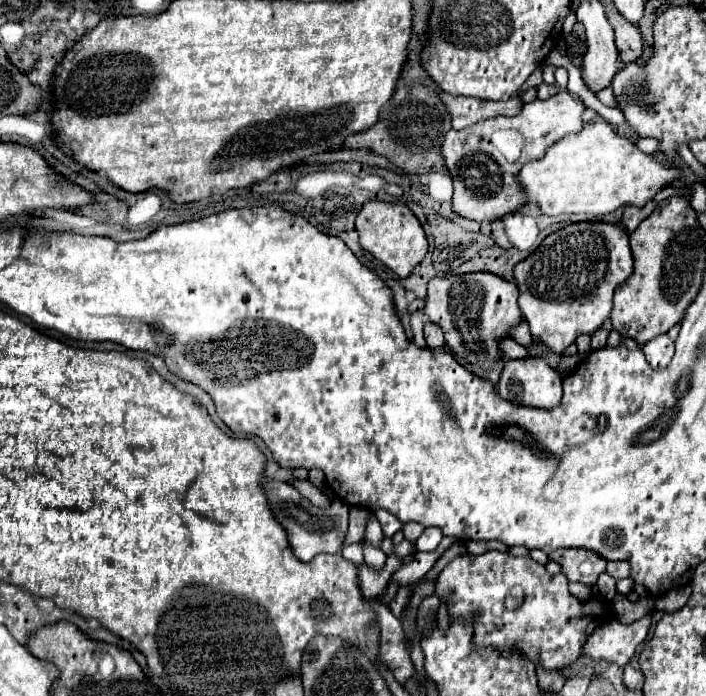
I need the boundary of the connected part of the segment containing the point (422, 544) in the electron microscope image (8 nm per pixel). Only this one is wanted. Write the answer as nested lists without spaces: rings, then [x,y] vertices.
[[[425,527],[425,531],[423,531],[421,537],[417,539],[417,551],[433,551],[433,549],[439,545],[441,539],[443,539],[441,529]]]

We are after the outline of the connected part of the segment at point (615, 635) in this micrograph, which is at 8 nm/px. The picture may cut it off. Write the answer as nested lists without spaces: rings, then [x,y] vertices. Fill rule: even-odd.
[[[653,613],[631,625],[623,625],[615,619],[599,625],[583,647],[585,654],[593,660],[609,661],[625,667],[631,661],[637,645],[645,641],[651,627],[651,617]]]

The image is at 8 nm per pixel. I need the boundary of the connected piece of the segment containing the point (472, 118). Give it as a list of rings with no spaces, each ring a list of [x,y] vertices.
[[[437,87],[439,99],[443,105],[447,105],[447,113],[451,117],[451,125],[459,131],[469,125],[475,125],[477,121],[485,121],[499,115],[515,115],[521,109],[521,101],[517,97],[511,97],[509,101],[483,101],[475,97],[455,97],[449,93],[443,93]]]

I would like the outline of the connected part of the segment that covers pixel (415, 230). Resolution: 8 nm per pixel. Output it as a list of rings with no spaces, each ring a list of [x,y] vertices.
[[[367,201],[355,219],[355,229],[359,233],[361,247],[399,277],[409,277],[413,267],[421,263],[427,253],[427,237],[423,233],[423,227],[405,203]]]

